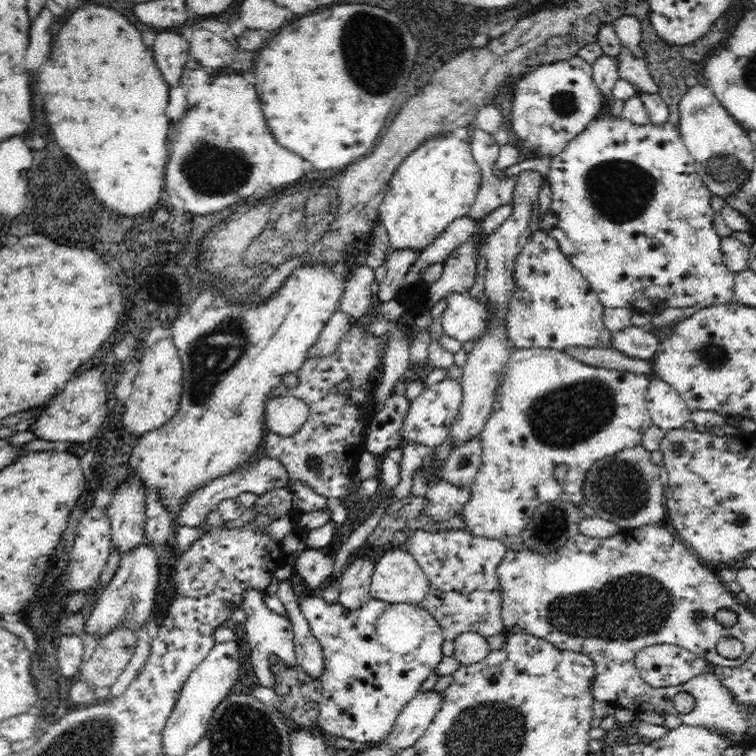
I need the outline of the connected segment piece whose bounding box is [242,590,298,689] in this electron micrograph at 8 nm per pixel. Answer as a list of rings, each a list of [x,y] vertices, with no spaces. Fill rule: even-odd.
[[[256,590],[246,592],[242,608],[249,615],[246,622],[246,634],[248,635],[248,644],[250,644],[250,660],[252,660],[256,678],[258,678],[260,686],[274,689],[276,688],[276,675],[270,669],[270,658],[276,656],[290,667],[297,666],[293,644],[295,635],[291,620],[266,608],[262,601],[263,596],[262,592]]]

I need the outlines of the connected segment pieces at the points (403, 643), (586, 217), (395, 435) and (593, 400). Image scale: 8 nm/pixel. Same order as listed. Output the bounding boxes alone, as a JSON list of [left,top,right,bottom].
[[299,593,445,744],[534,55,735,315],[365,394,409,456],[461,348,653,539]]

